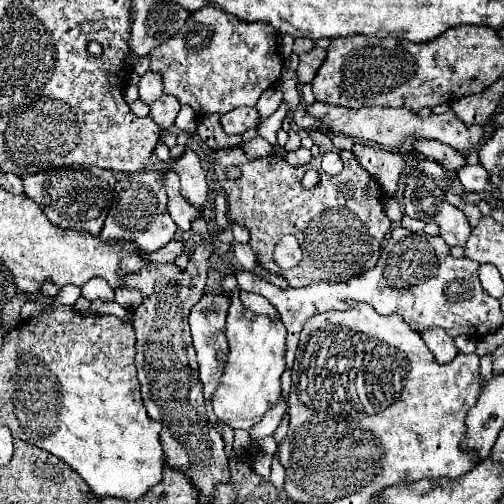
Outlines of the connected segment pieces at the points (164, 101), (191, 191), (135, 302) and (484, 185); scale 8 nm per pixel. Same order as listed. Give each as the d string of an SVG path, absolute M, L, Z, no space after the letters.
M162 94L154 104L150 104L150 116L164 132L174 130L174 120L178 112L180 112L180 102L168 94Z
M186 150L182 158L178 158L172 166L174 172L178 172L182 182L182 196L196 204L198 208L206 208L208 202L208 180L206 172L200 166L200 158L194 150Z
M118 289L115 291L115 301L123 308L134 311L143 302L143 298L137 290Z
M466 164L466 168L460 168L460 172L456 172L456 176L468 192L474 192L474 190L492 192L492 188L488 186L488 172L482 166Z

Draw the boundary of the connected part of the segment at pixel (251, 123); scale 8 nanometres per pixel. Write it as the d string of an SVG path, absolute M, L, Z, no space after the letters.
M240 106L240 108L234 108L232 112L226 112L220 118L220 122L222 122L222 128L226 134L242 134L248 128L254 128L258 124L258 118L260 118L260 114L256 108Z

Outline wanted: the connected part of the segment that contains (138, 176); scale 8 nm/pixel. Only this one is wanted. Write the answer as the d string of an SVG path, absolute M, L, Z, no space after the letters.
M140 170L134 174L132 172L124 174L116 182L112 208L106 216L100 238L104 238L104 240L122 238L122 240L134 242L144 252L154 252L154 250L164 248L164 244L168 244L174 238L176 224L166 210L168 198L166 198L164 188L160 186L160 178L162 178L160 170L156 170L156 172L154 170Z

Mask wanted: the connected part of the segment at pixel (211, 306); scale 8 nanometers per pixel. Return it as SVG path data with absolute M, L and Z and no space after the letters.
M204 294L200 302L192 306L192 312L190 312L190 330L192 330L194 348L198 352L200 380L204 384L206 400L212 398L212 392L216 392L220 384L220 376L224 374L224 364L226 364L226 354L228 354L228 338L224 336L224 326L226 326L228 306L230 306L230 300L224 298L222 294Z

